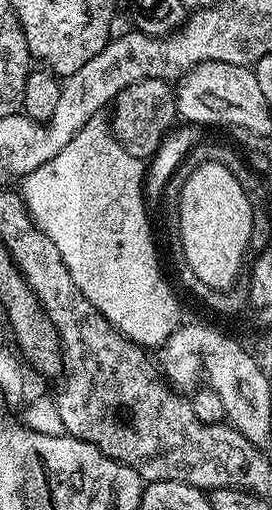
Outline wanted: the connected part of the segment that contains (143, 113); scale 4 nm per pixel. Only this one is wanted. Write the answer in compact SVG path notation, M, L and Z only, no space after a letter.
M149 78L127 86L116 96L111 107L111 130L129 155L142 161L150 160L155 155L178 118L174 90L174 86L166 79Z

